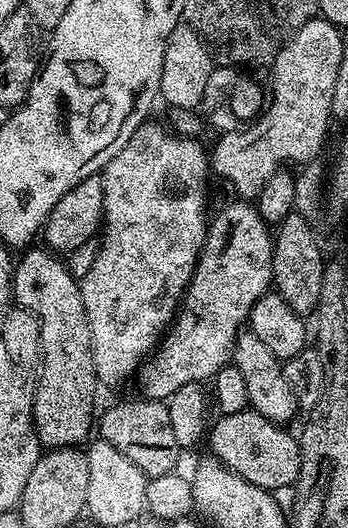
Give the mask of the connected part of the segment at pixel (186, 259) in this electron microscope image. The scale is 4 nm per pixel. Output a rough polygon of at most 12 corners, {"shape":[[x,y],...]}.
{"shape":[[140,125],[99,174],[93,371],[156,350],[207,228],[210,154]]}

